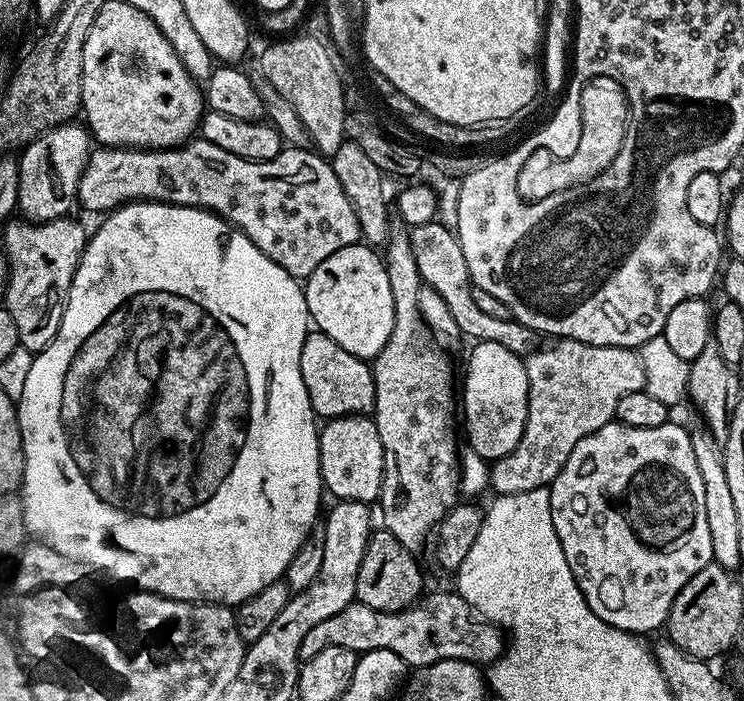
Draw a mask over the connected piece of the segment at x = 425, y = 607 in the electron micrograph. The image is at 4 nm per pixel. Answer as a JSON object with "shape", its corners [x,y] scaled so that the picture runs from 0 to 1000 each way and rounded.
{"shape":[[[612,842],[603,845],[577,843],[570,854],[554,863],[552,867],[542,867],[538,873],[509,873],[497,864],[483,859],[474,859],[465,864],[465,870],[454,870],[454,876],[444,876],[444,882],[427,887],[413,902],[411,910],[406,910],[403,923],[405,943],[422,939],[422,933],[438,927],[438,922],[465,922],[465,927],[476,927],[481,933],[496,930],[497,927],[524,927],[546,944],[550,954],[558,956],[571,953],[583,944],[595,942],[630,942],[641,950],[660,950],[679,927],[680,907],[667,892],[660,890],[640,877],[634,866],[629,863],[618,846]]]}

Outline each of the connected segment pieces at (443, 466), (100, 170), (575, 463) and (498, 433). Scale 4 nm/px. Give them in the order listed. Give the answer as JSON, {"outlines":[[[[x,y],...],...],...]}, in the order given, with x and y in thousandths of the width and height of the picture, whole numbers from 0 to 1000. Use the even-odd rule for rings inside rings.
{"outlines":[[[[523,330],[513,365],[522,378],[524,419],[530,419],[530,471],[499,515],[505,558],[503,598],[516,643],[508,736],[516,740],[519,757],[559,790],[574,770],[577,775],[586,749],[620,706],[620,646],[613,645],[613,616],[608,612],[608,575],[614,575],[616,553],[608,549],[608,519],[598,498],[583,484],[562,442],[567,401],[562,379],[556,379],[548,331]]],[[[259,197],[234,211],[129,208],[120,215],[118,230],[110,243],[110,254],[105,260],[102,284],[106,295],[113,295],[118,302],[134,302],[133,305],[148,304],[163,291],[176,291],[179,285],[211,285],[214,291],[243,291],[257,297],[278,297],[280,301],[290,304],[308,320],[321,325],[331,334],[331,340],[336,340],[336,345],[341,345],[341,351],[347,351],[347,357],[352,357],[352,362],[358,362],[358,368],[374,374],[374,379],[379,379],[379,385],[384,385],[391,394],[399,397],[413,397],[422,385],[427,385],[427,379],[433,379],[433,374],[438,374],[438,368],[444,368],[444,362],[472,348],[483,348],[487,342],[481,322],[481,305],[476,305],[476,294],[470,288],[470,282],[465,282],[465,271],[460,271],[460,260],[454,260],[454,248],[449,248],[445,233],[437,224],[413,211],[383,210],[372,223],[362,228],[332,228],[331,225],[320,225],[320,220],[309,220],[309,214],[298,214],[298,208],[288,208],[288,203],[273,197]]],[[[824,602],[809,608],[809,613],[798,613],[777,636],[772,636],[772,648],[761,653],[761,665],[755,665],[751,676],[742,683],[737,696],[739,705],[739,739],[745,745],[745,756],[750,762],[750,773],[755,773],[755,790],[761,790],[761,802],[766,802],[766,813],[798,876],[827,896],[835,896],[851,904],[867,904],[880,896],[894,894],[901,864],[906,853],[952,805],[958,803],[954,779],[954,755],[949,746],[949,720],[944,700],[944,676],[938,676],[938,659],[933,659],[933,636],[927,636],[929,615],[914,605],[899,602],[890,608],[874,608],[874,613],[858,613],[858,608],[841,608]]],[[[641,486],[634,496],[633,511],[626,525],[624,553],[621,548],[621,576],[624,571],[629,636],[633,643],[660,659],[688,646],[690,639],[700,629],[710,601],[711,541],[707,539],[703,512],[681,499],[673,489]]]]}

